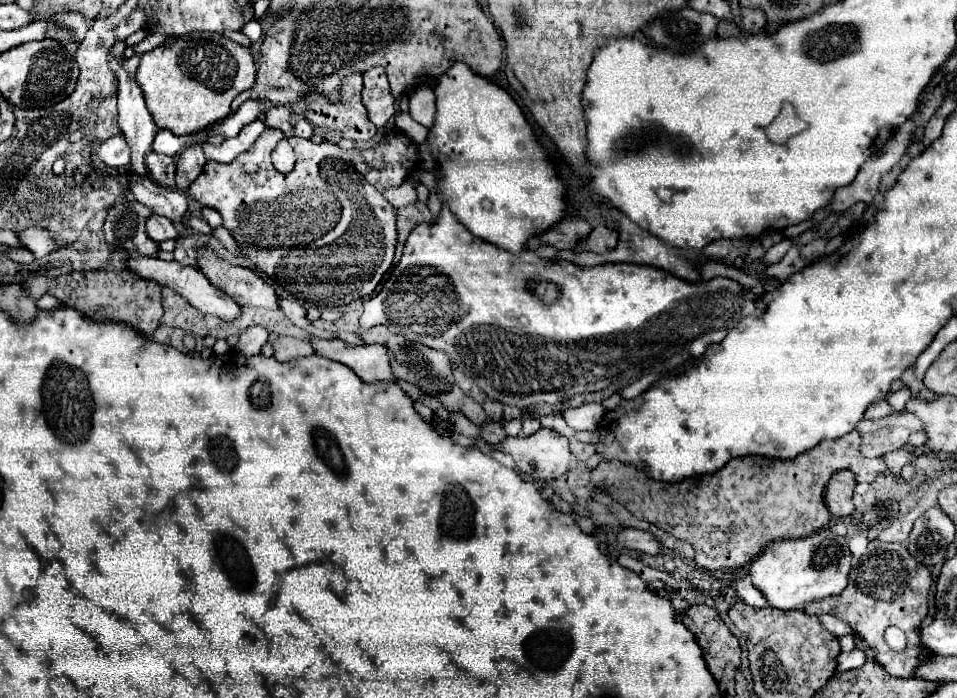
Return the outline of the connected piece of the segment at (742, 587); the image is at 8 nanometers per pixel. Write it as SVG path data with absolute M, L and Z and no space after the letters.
M749 578L739 580L735 588L737 588L739 598L741 598L745 604L749 604L749 606L753 606L753 608L765 608L765 606L769 606L767 598L761 594L759 588L753 586L753 582L751 582Z

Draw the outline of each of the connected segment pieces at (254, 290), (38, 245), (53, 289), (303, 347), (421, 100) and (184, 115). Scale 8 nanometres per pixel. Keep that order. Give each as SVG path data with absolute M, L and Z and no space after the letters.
M209 250L199 252L199 268L209 282L233 296L237 304L279 310L279 300L273 286L255 270L233 266Z
M27 228L21 234L21 242L25 244L27 250L33 252L35 258L43 258L43 256L51 254L53 250L57 250L51 234L47 230L41 230L41 228Z
M117 248L115 252L111 252L109 262L97 270L74 271L57 278L31 276L27 282L23 282L23 290L35 300L41 298L43 294L51 294L61 304L65 304L69 308L77 308L85 318L89 318L97 324L111 320L111 322L133 326L143 336L151 336L157 330L159 320L163 316L161 286L157 282L144 280L139 276L133 277L127 266L127 260L129 260L129 254L123 248Z
M279 336L275 342L273 342L273 356L279 360L279 362L289 362L293 358L299 358L299 356L311 356L315 350L311 348L309 342L305 340L299 340L299 338L291 338L291 336Z
M421 84L421 86L417 86L409 94L409 114L419 124L423 124L427 128L433 126L433 118L435 118L435 96L433 96L433 88L431 86Z
M187 32L181 36L171 36L165 44L141 54L139 68L135 72L135 80L143 90L143 98L147 102L147 110L151 112L155 124L159 128L167 128L177 136L195 134L211 124L227 118L231 114L231 102L243 90L253 88L255 84L255 62L251 58L249 48L225 38L219 32Z

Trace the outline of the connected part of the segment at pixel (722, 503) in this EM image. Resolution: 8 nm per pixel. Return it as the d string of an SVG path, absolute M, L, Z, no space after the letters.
M853 430L853 432L845 434L843 438L821 442L813 450L809 450L803 456L797 456L793 460L771 460L771 458L759 458L759 456L735 458L735 460L727 462L715 474L689 478L689 480L683 480L677 484L651 480L641 470L635 470L633 466L621 464L617 460L599 462L599 466L591 472L591 484L601 490L601 482L603 482L605 494L609 494L621 506L625 506L635 518L647 520L647 522L663 528L667 534L689 542L695 548L695 554L697 554L695 558L701 568L707 568L707 570L739 568L739 566L751 562L773 540L805 538L829 524L831 514L823 502L823 490L835 470L850 470L856 475L857 482L868 483L873 482L879 472L887 470L887 466L883 464L881 458L863 458L861 456L859 438L861 438L859 432Z

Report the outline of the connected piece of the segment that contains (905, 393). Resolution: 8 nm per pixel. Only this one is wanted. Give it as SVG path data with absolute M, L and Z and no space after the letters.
M903 388L903 390L899 390L899 392L891 392L891 394L887 396L887 402L891 404L893 410L901 412L901 410L905 410L905 404L907 404L909 398L911 398L911 390Z

